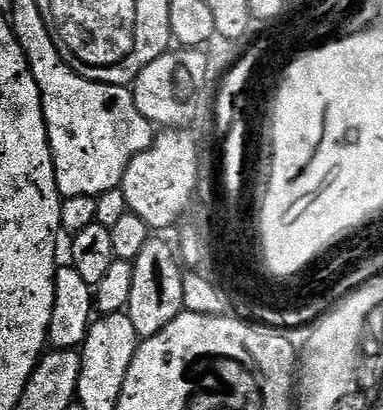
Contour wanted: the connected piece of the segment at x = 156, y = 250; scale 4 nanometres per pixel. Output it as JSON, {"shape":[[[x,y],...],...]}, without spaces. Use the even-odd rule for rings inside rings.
{"shape":[[[152,236],[133,262],[132,296],[125,313],[129,314],[139,339],[156,336],[156,332],[168,328],[184,310],[184,266],[175,247],[173,250],[162,238],[165,237]]]}

